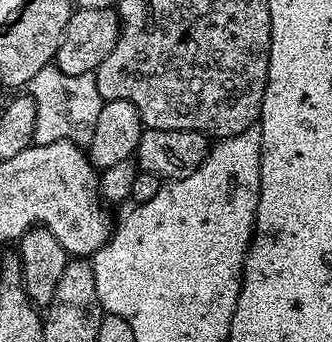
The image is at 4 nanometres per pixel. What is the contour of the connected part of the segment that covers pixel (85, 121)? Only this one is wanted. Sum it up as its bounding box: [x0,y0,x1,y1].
[26,64,105,146]

